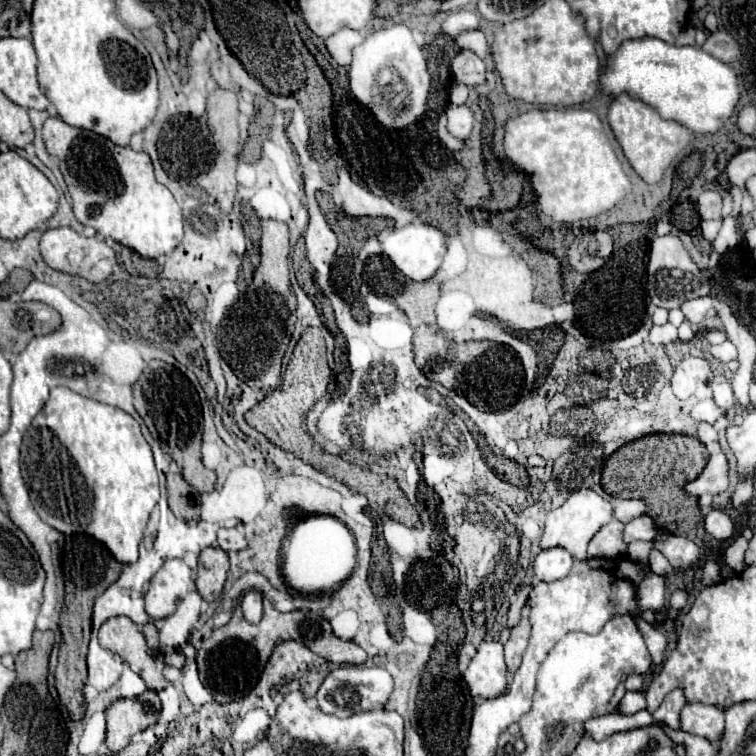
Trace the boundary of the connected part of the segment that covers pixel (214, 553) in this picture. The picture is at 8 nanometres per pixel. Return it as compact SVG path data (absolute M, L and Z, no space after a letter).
M204 548L198 560L196 588L206 602L214 602L222 594L228 572L228 554L220 548Z

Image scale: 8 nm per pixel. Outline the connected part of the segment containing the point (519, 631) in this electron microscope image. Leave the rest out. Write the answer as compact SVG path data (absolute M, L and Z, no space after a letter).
M524 604L522 608L522 618L520 622L512 628L512 634L510 634L510 640L506 642L504 646L504 652L506 652L506 666L508 670L514 674L518 670L518 664L522 662L522 654L526 652L526 646L528 646L528 640L530 640L530 604Z

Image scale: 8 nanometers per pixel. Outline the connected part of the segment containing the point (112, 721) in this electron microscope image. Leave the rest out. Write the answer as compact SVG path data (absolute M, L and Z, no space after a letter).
M136 698L116 700L106 710L106 724L106 746L112 752L120 752L122 748L126 748L132 734L150 726L150 718Z

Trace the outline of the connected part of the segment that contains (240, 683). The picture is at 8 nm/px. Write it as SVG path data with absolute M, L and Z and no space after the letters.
M264 604L262 620L258 624L250 624L244 618L240 606L236 606L232 620L226 626L214 630L212 636L202 642L202 648L196 656L198 672L200 672L200 680L202 680L204 688L220 704L242 700L258 684L270 654L284 640L302 642L314 654L330 660L332 664L364 664L366 662L366 652L354 642L342 642L340 638L336 638L332 634L330 624L324 618L316 618L316 616L310 618L308 614L304 614L300 610L282 614L272 604Z

